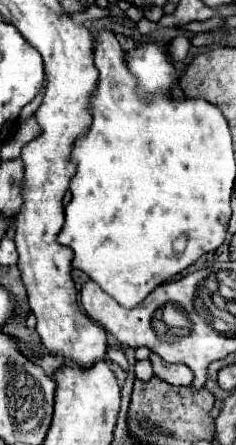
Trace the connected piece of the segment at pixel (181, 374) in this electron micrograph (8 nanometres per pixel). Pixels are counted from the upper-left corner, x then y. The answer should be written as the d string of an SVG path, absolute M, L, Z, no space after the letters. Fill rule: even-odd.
M152 353L150 361L154 365L154 375L158 375L160 379L164 379L166 383L170 383L170 385L192 385L194 373L186 365L166 363L156 353Z

